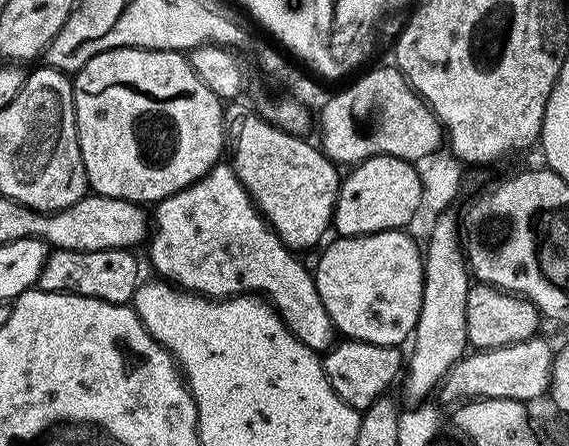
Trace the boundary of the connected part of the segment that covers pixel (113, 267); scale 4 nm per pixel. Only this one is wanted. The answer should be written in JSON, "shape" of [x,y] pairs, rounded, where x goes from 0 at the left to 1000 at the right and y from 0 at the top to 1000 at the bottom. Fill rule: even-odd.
{"shape":[[[97,558],[84,574],[72,608],[67,646],[77,657],[100,657],[100,643],[111,643],[111,657],[127,657],[130,666],[155,666],[193,684],[228,686],[236,677],[237,655],[246,637],[244,585],[237,572],[227,574],[225,561],[202,558],[195,567],[192,563],[137,567],[120,558]],[[104,590],[111,590],[111,603],[104,603]]]}

